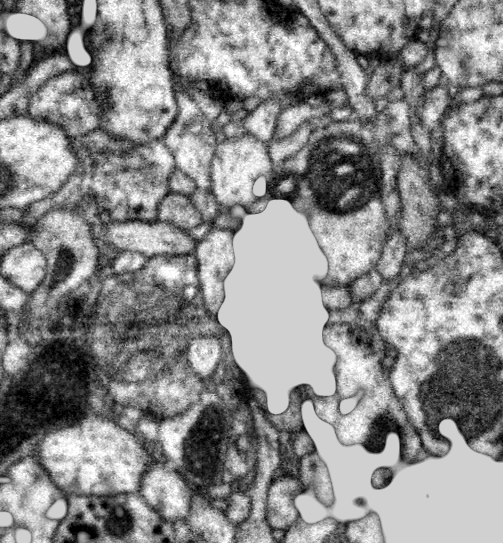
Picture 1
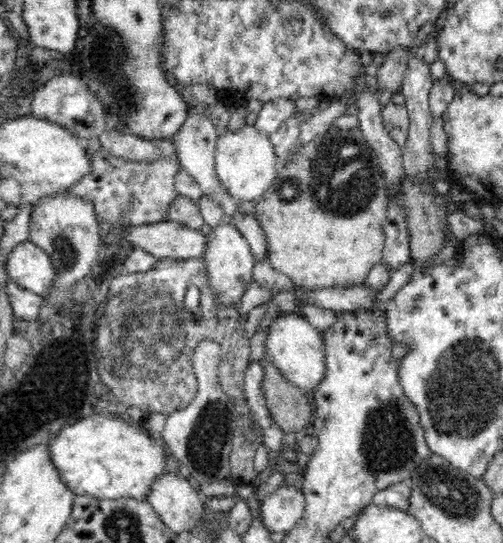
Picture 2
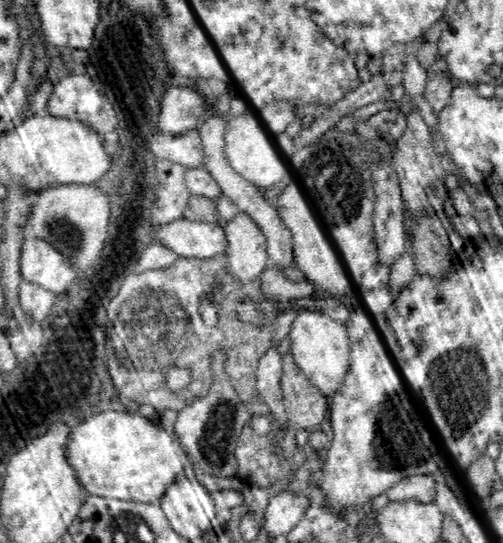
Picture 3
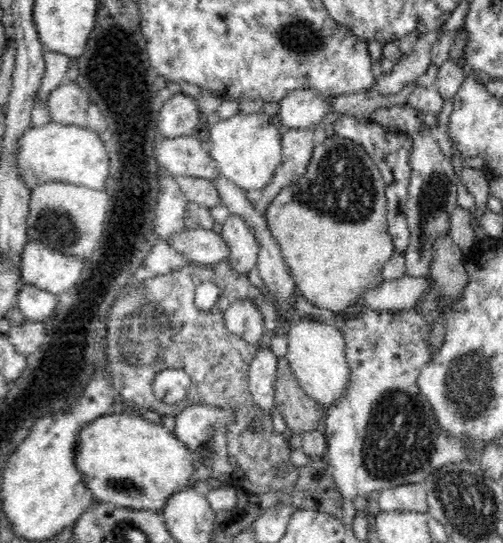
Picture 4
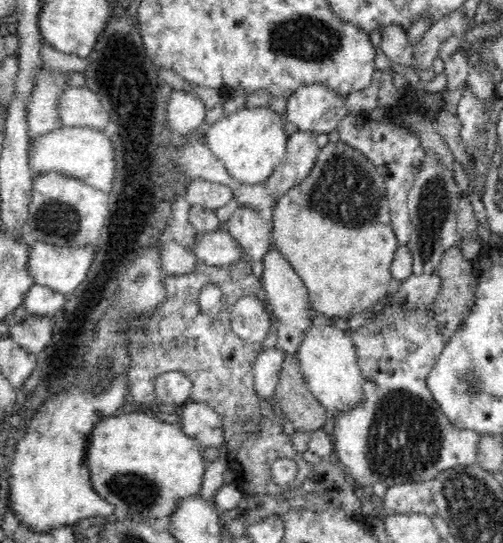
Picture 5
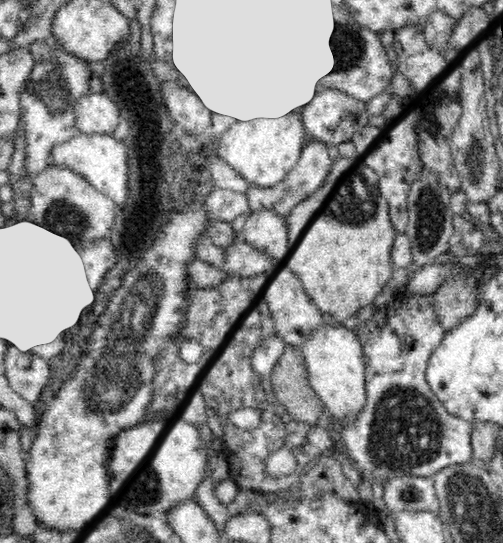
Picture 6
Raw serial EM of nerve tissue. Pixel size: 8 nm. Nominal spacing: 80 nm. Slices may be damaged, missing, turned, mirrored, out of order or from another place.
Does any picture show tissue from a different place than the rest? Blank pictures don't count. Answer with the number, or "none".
none

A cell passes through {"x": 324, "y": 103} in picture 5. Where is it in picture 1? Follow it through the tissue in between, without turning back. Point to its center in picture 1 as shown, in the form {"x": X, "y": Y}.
{"x": 261, "y": 123}

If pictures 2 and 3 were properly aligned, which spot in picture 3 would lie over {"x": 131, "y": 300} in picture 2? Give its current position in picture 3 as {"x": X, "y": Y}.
{"x": 138, "y": 296}

